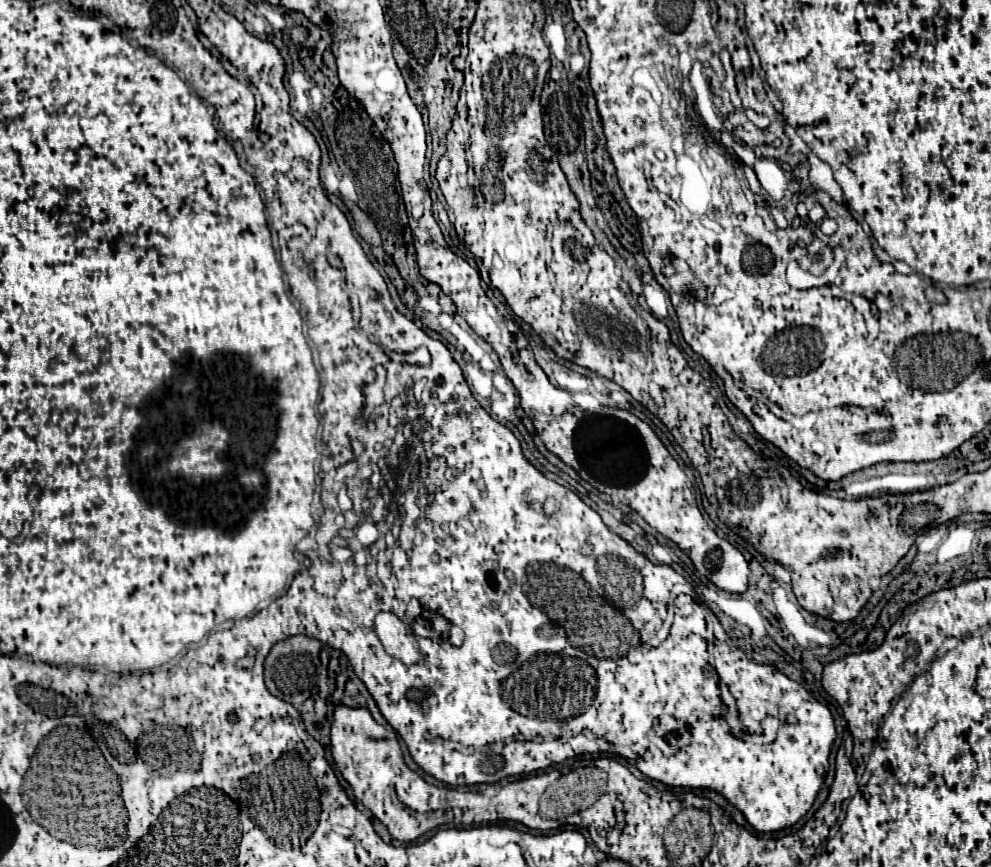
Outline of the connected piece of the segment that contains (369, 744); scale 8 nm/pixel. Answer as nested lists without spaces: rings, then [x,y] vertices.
[[[336,706],[332,722],[332,758],[344,780],[352,786],[356,800],[360,800],[388,828],[390,836],[400,842],[414,842],[428,830],[442,824],[470,826],[514,820],[532,830],[556,830],[552,820],[544,820],[544,816],[540,816],[540,796],[548,792],[550,784],[560,780],[558,774],[542,774],[510,782],[502,786],[494,798],[454,788],[438,788],[428,784],[404,764],[396,734],[380,726],[366,708]]]

